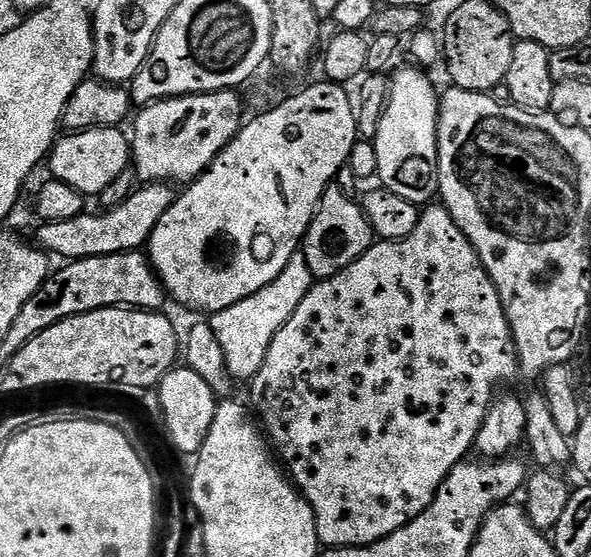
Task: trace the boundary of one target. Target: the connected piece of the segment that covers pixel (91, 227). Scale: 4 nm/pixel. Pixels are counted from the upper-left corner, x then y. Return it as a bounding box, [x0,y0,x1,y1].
[35,182,178,260]

